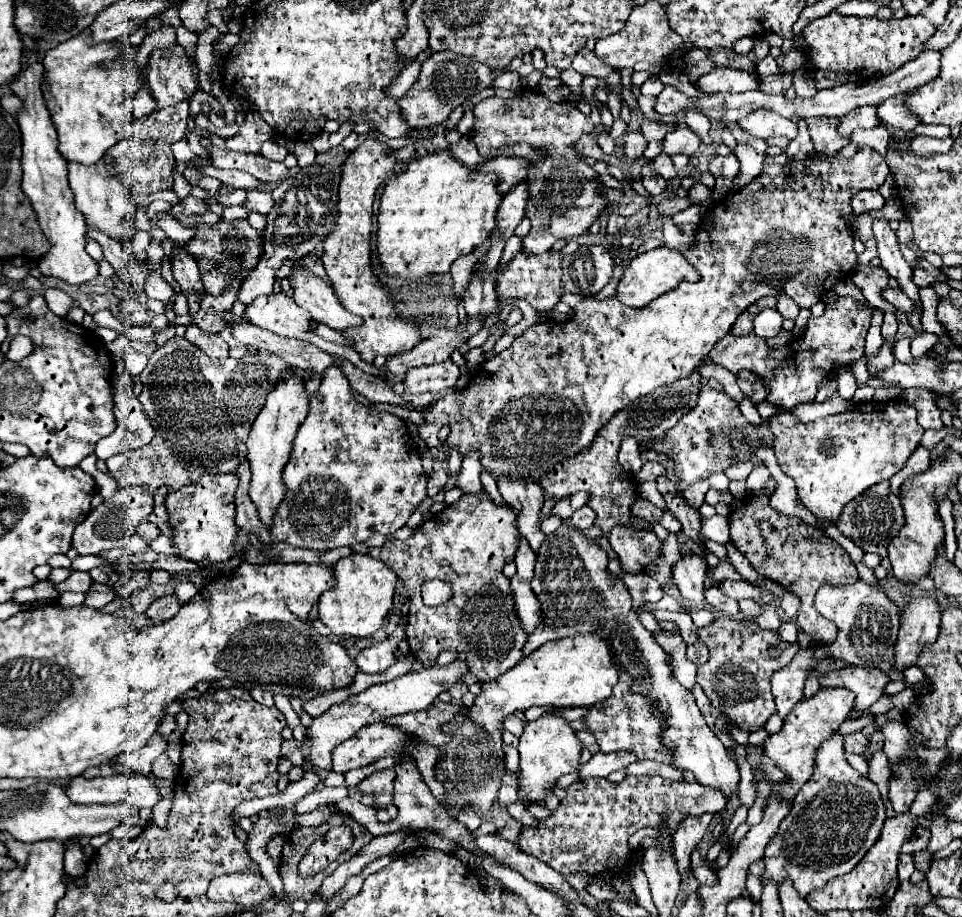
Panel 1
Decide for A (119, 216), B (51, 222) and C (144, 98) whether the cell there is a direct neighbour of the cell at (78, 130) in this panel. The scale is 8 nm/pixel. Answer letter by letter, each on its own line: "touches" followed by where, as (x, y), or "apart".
A: touches (85, 163)
B: touches (49, 115)
C: touches (131, 102)

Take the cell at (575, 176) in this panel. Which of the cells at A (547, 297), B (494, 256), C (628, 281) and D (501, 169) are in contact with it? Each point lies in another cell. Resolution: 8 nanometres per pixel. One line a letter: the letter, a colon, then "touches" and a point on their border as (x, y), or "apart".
A: touches (534, 254)
B: touches (527, 199)
C: apart
D: touches (527, 168)

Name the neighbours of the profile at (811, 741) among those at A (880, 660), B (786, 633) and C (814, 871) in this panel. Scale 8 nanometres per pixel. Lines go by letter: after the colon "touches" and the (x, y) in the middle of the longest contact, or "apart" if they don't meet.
A: apart
B: apart
C: touches (814, 765)

